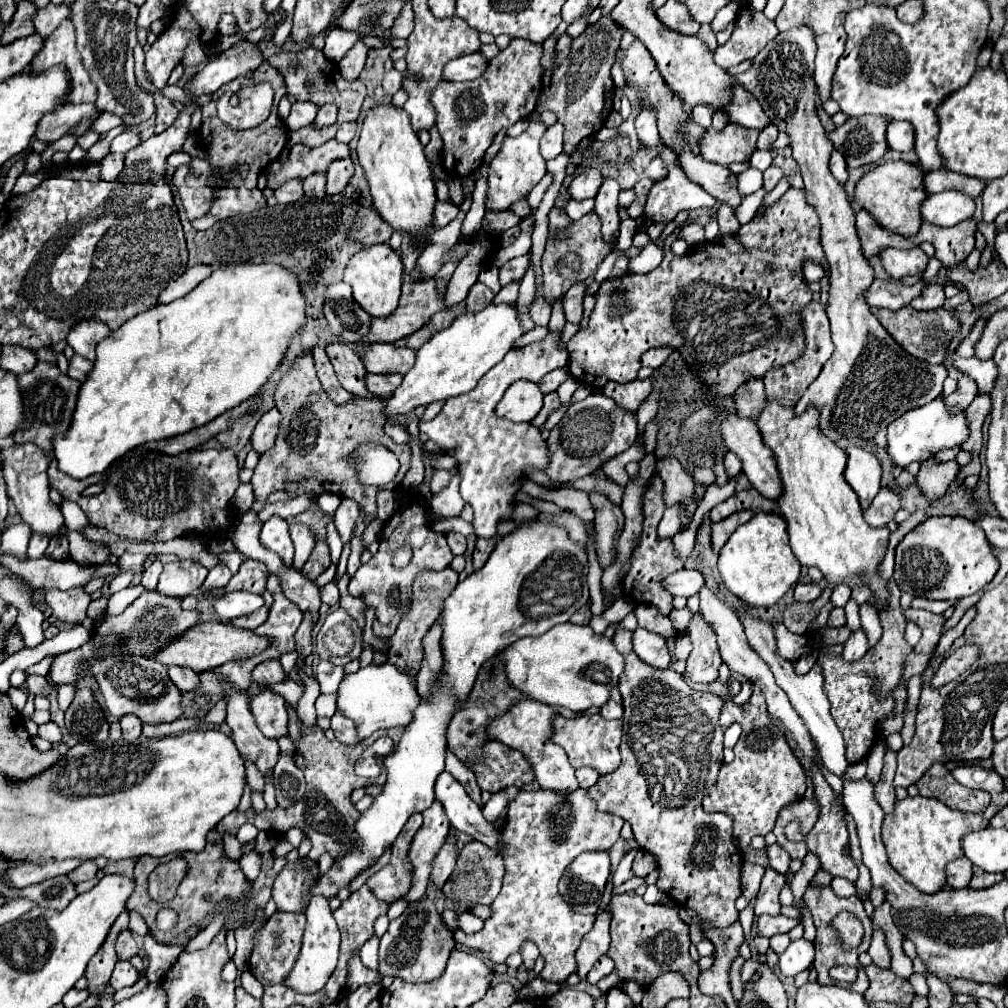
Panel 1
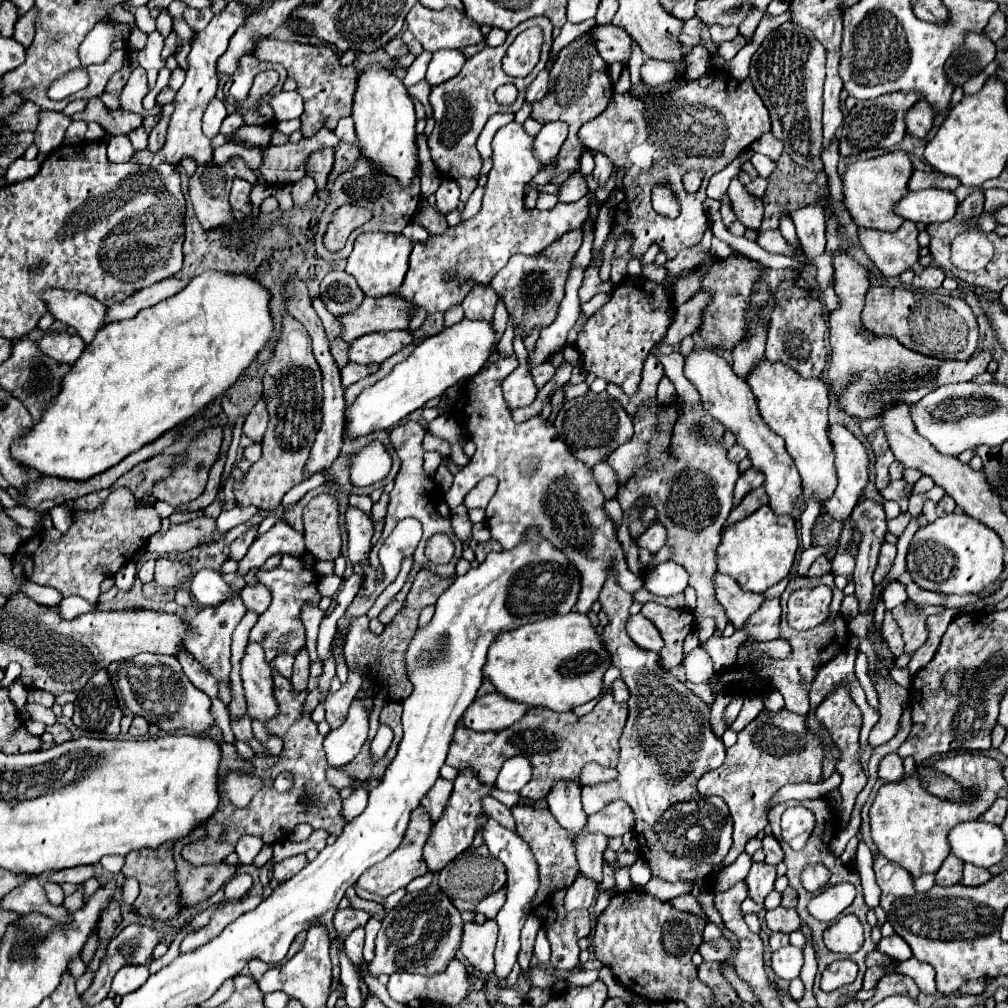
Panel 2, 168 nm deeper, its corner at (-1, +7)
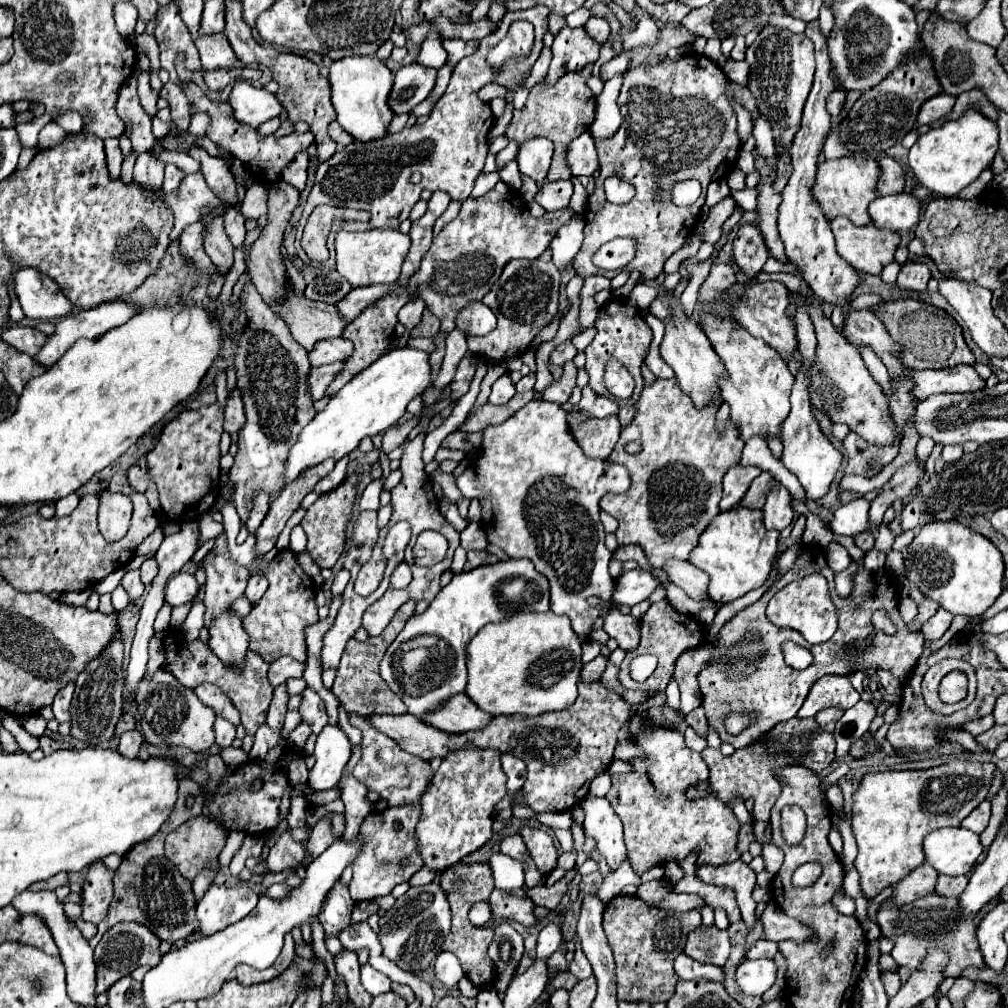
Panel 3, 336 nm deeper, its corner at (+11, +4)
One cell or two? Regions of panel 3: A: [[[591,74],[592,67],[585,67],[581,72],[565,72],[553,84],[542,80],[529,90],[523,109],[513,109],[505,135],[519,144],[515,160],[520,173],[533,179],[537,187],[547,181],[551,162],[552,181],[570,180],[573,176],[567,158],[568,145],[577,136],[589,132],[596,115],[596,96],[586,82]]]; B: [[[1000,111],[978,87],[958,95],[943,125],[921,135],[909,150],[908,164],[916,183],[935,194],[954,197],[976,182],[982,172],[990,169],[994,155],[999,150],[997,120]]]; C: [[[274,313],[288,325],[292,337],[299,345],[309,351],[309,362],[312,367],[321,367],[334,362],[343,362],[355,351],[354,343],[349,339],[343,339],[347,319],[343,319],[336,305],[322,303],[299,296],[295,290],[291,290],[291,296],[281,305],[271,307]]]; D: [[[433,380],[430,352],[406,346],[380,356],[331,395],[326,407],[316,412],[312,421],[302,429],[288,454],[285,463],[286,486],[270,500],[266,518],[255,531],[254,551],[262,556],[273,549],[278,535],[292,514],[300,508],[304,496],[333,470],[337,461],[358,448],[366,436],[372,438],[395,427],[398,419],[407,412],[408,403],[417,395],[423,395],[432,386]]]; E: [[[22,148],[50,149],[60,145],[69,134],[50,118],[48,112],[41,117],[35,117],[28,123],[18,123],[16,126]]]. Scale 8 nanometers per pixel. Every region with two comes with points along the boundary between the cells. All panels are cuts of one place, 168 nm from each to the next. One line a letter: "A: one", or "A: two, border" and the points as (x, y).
A: two, border (519, 144), (535, 135), (542, 135), (548, 138), (553, 145), (551, 161)
B: two, border (946, 119), (957, 118), (969, 107), (972, 107), (996, 122)
C: two, border (340, 337), (321, 339), (312, 348), (311, 352)
D: two, border (336, 462), (333, 458), (326, 458), (317, 465), (305, 469), (286, 484)
E: two, border (52, 120), (38, 133), (37, 147)

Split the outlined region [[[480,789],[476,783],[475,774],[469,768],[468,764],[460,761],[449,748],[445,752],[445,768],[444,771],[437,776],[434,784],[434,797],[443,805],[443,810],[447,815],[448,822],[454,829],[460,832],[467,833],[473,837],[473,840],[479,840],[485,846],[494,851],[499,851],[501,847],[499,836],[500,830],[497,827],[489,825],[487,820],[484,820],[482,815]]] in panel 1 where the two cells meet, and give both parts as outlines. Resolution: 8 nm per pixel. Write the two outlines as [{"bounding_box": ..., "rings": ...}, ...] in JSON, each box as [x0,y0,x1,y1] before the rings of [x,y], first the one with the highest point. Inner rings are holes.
[{"bounding_box":[445,748,482,806],"rings":[[[446,748],[445,752],[445,768],[448,773],[451,773],[461,785],[467,790],[468,795],[471,796],[471,799],[478,803],[479,806],[482,806],[481,803],[481,793],[480,789],[476,783],[475,774],[469,768],[468,764],[460,761],[456,755],[453,755],[453,752],[449,748]]]},{"bounding_box":[434,770,501,851],"rings":[[[444,770],[434,784],[434,797],[443,805],[448,822],[454,829],[467,833],[494,851],[501,847],[500,830],[489,825],[482,815],[482,806],[475,803],[467,790]]]}]

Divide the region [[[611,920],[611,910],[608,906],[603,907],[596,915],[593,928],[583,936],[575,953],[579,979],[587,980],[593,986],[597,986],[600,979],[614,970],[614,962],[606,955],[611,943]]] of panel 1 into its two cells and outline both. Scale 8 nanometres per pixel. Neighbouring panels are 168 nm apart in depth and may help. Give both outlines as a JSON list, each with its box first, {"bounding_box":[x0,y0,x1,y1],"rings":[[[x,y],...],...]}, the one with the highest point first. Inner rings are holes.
[{"bounding_box":[575,907,612,981],"rings":[[[603,907],[599,914],[596,915],[593,928],[583,936],[579,947],[575,953],[577,963],[577,975],[581,981],[585,981],[588,977],[590,969],[593,968],[596,961],[602,955],[607,953],[611,943],[610,923],[612,920],[611,910],[609,907]]]},{"bounding_box":[586,954,614,986],"rings":[[[606,954],[602,955],[602,957],[596,961],[595,965],[593,965],[593,968],[590,969],[586,980],[591,983],[591,985],[597,986],[597,982],[606,975],[609,975],[613,970],[614,962],[612,962],[612,959]]]}]

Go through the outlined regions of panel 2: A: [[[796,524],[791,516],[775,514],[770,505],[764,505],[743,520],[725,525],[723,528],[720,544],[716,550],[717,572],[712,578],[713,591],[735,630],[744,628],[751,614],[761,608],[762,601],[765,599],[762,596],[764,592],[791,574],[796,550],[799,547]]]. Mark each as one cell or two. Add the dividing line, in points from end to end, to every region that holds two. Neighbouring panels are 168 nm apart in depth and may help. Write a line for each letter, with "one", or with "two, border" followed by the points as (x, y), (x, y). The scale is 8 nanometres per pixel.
A: two, border (717, 572), (729, 575), (743, 589), (762, 594)

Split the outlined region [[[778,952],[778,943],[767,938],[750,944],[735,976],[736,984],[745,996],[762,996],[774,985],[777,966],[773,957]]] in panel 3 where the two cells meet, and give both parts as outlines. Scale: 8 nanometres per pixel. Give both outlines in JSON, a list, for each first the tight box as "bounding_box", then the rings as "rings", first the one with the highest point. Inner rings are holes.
[{"bounding_box":[745,938,778,960],"rings":[[[763,938],[750,944],[750,949],[746,950],[745,956],[750,960],[773,958],[778,952],[778,943]]]},{"bounding_box":[736,958,777,996],"rings":[[[774,958],[743,960],[736,971],[736,984],[745,996],[762,996],[776,982],[777,966]]]}]

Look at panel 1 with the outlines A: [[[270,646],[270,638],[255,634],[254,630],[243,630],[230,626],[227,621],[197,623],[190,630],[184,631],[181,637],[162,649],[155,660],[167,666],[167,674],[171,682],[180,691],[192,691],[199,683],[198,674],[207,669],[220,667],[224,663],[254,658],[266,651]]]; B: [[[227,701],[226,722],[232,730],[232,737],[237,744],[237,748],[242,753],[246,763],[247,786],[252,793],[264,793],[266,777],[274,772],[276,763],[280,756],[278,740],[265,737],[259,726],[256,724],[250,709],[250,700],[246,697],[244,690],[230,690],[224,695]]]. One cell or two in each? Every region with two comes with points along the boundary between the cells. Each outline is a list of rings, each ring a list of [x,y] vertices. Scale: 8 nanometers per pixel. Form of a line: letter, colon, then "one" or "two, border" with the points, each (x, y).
A: two, border (167, 666), (186, 666), (198, 673)
B: two, border (243, 756), (253, 763), (264, 778)

